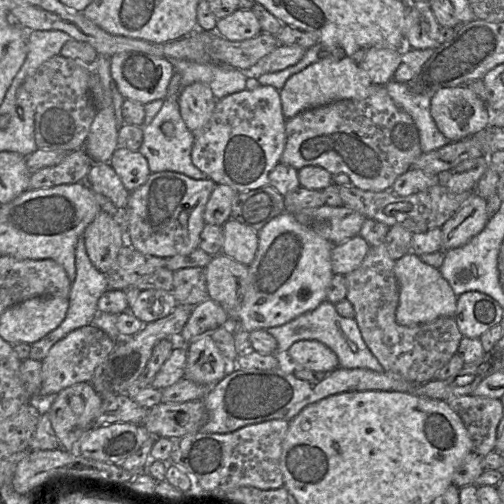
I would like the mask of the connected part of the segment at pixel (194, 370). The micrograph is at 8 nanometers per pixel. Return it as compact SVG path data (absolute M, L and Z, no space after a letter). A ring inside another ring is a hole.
M209 333L194 338L187 352L184 378L203 386L212 386L237 367L223 356Z

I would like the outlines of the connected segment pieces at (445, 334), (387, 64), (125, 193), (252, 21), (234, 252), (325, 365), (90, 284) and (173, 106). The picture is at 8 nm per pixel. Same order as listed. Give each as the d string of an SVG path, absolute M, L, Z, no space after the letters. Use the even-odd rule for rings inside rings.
M384 244L370 246L358 268L344 275L347 284L346 299L354 308L361 336L386 372L392 372L412 382L424 384L457 352L461 338L454 317L437 318L415 326L402 326L396 322L399 286L394 275L394 260Z
M373 46L365 49L365 56L358 66L368 75L374 85L385 86L393 80L401 63L401 50Z
M94 163L86 178L86 184L95 193L106 196L119 210L125 209L130 192L109 163Z
M237 9L231 15L217 20L218 34L229 41L244 41L262 32L260 23L252 10Z
M231 218L224 223L222 230L222 253L241 264L250 265L258 250L258 232Z
M317 340L295 342L288 351L287 360L290 367L297 366L318 372L331 372L339 366L337 355Z
M83 237L79 238L75 249L76 276L71 285L68 296L69 306L63 322L52 332L42 339L30 345L29 358L42 361L51 347L70 332L83 326L91 325L92 320L98 313L97 303L101 295L109 289L105 274L98 271L86 252Z
M178 97L176 99L166 98L163 106L151 123L141 128L143 131L143 141L138 151L146 158L152 173L170 171L182 173L196 180L208 178L192 162L191 152L195 141L195 134L189 130L180 114ZM165 122L173 123L175 127L174 136L168 137L163 133L162 125Z

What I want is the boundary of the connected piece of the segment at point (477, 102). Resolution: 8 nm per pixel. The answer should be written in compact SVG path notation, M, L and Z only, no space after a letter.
M464 86L441 88L431 97L431 116L449 142L482 131L490 123L490 112L485 102Z

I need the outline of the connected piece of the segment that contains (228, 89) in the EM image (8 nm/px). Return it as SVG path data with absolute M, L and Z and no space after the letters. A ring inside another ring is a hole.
M169 59L176 73L181 75L180 91L190 84L201 82L210 87L216 100L246 89L247 72L234 67L211 63L197 63Z

